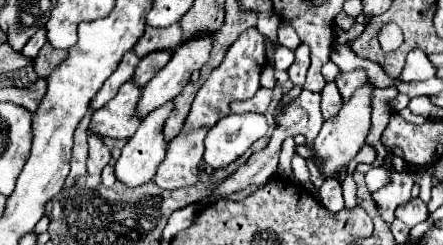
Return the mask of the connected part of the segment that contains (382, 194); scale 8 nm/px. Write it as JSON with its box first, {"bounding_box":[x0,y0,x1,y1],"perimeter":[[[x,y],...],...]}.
{"bounding_box":[373,169,413,225],"perimeter":[[[391,169],[391,185],[379,189],[377,193],[373,193],[375,205],[377,205],[377,213],[381,215],[381,219],[391,225],[395,219],[395,209],[399,205],[405,205],[411,199],[411,187],[413,187],[413,179],[409,173],[395,173]]]}

